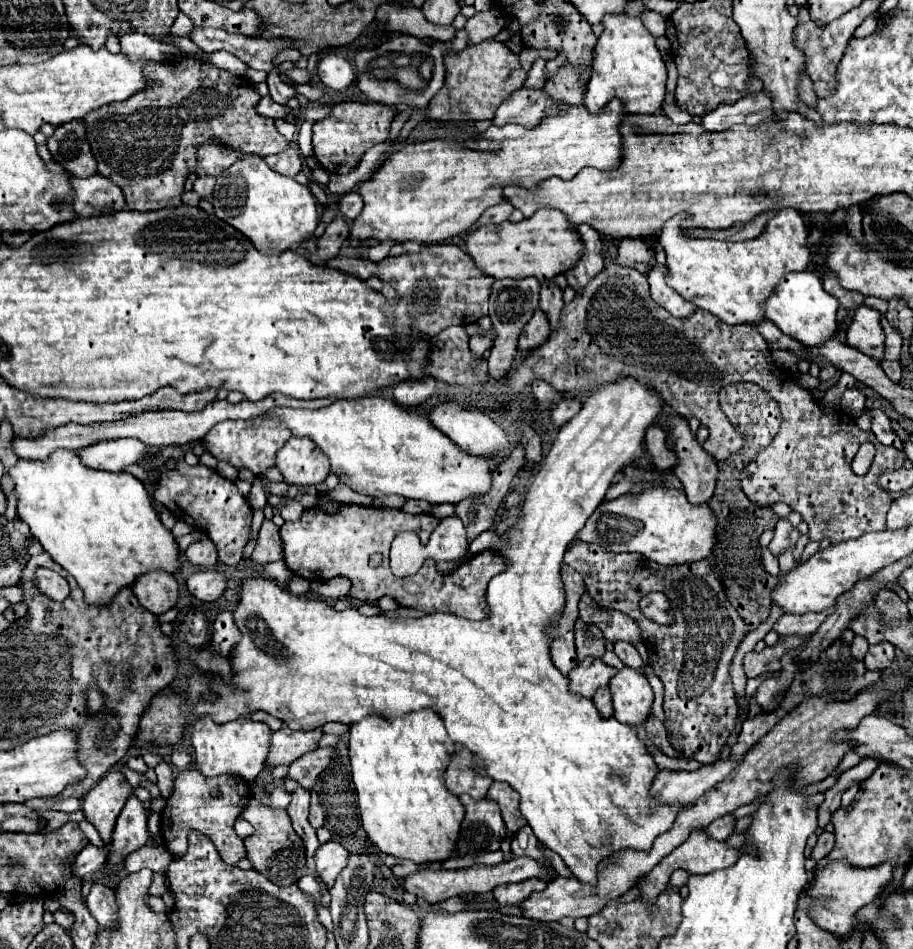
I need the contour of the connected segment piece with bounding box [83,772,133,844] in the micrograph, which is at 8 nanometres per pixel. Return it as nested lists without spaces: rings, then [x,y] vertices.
[[[107,772],[107,776],[99,784],[95,784],[83,798],[85,818],[97,828],[105,844],[111,842],[117,816],[131,792],[133,788],[121,772]]]

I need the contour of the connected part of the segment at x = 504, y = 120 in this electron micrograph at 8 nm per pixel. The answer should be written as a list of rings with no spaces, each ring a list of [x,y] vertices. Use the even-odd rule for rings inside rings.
[[[519,88],[501,102],[491,122],[495,126],[505,126],[509,122],[515,122],[531,128],[533,124],[539,124],[539,120],[547,114],[547,108],[551,108],[553,104],[557,102],[549,100],[543,90]]]

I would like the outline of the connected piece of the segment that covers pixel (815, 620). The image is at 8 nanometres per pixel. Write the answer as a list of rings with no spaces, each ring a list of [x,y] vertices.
[[[827,608],[823,612],[811,612],[811,614],[783,614],[777,622],[775,622],[775,632],[779,636],[789,636],[789,634],[795,634],[795,636],[807,636],[807,634],[813,634],[819,624],[833,612],[833,608]]]

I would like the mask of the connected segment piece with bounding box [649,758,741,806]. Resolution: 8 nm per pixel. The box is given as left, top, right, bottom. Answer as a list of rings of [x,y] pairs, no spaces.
[[[717,760],[715,764],[701,766],[695,772],[669,772],[663,770],[651,784],[649,796],[659,804],[693,804],[699,796],[703,796],[711,786],[725,780],[729,772],[739,764],[737,760]]]

